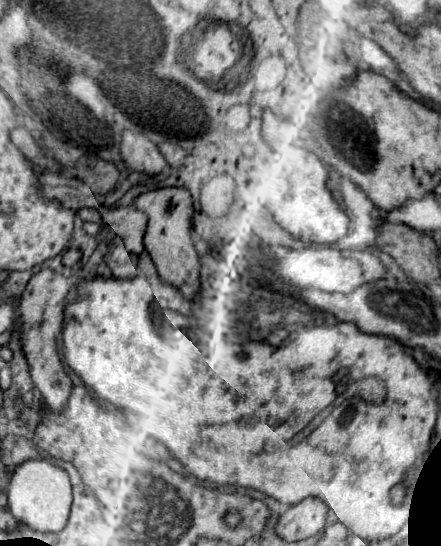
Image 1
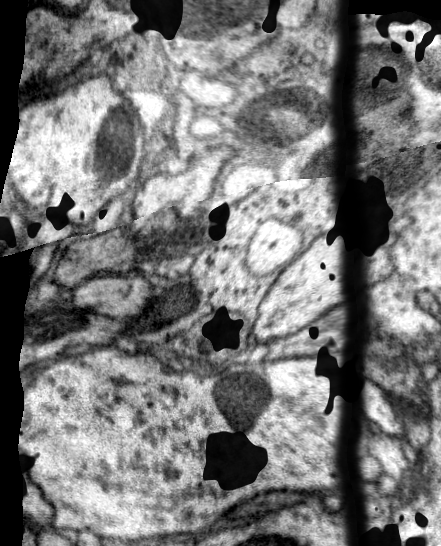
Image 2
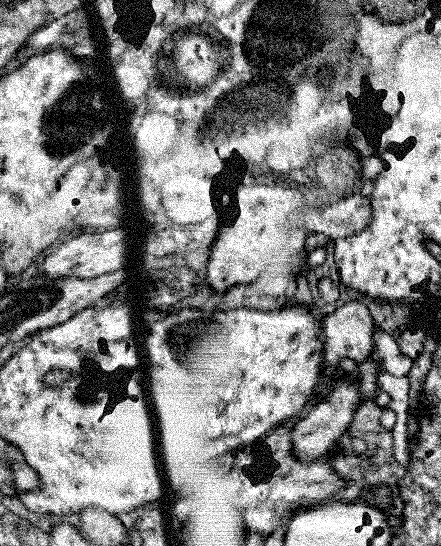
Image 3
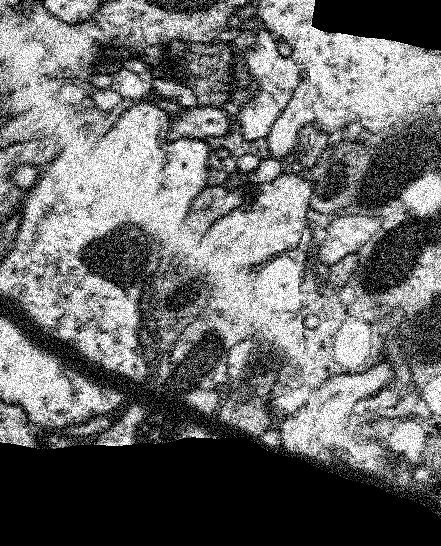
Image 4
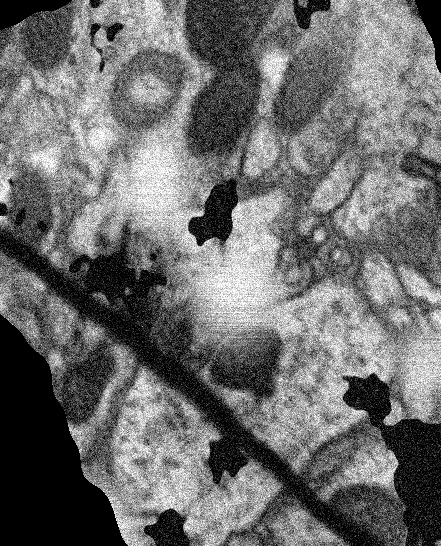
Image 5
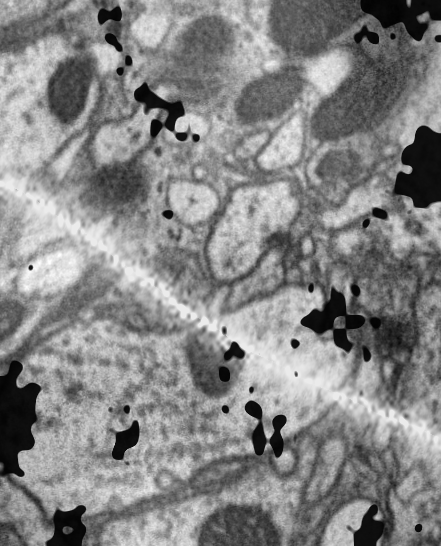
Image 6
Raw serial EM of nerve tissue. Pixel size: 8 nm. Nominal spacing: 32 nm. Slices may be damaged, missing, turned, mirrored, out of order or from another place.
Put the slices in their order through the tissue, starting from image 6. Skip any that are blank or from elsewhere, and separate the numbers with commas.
6, 4, 2, 5, 3, 1

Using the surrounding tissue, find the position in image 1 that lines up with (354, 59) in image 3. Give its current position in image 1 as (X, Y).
(24, 46)

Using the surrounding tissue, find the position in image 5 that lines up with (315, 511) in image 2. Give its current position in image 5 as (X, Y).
(364, 451)

